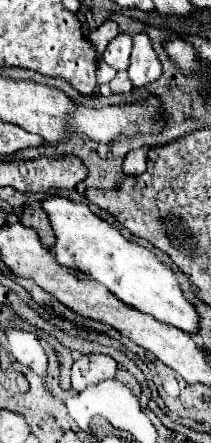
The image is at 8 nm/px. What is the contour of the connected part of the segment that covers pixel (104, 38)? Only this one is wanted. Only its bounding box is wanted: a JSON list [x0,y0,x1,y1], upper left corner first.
[88,21,120,59]

